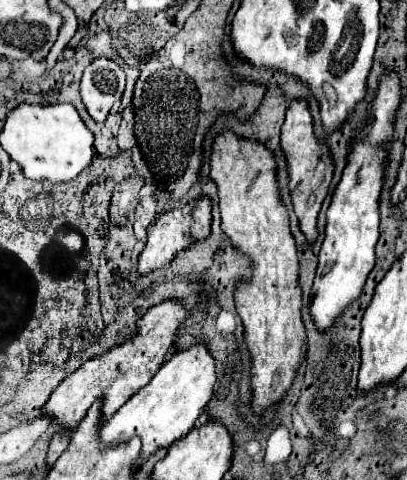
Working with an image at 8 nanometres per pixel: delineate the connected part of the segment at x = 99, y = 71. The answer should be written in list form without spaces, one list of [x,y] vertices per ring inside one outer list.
[[[109,58],[93,60],[81,78],[81,98],[95,122],[109,116],[111,106],[121,98],[125,88],[123,68]]]

